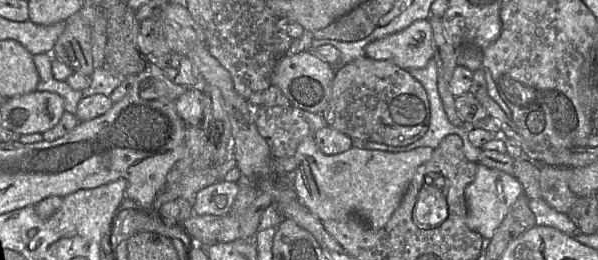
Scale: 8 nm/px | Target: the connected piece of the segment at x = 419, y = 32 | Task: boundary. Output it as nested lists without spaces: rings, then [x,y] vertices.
[[[429,19],[417,20],[404,30],[369,43],[365,53],[370,58],[390,61],[402,69],[424,68],[434,56],[431,23]]]

